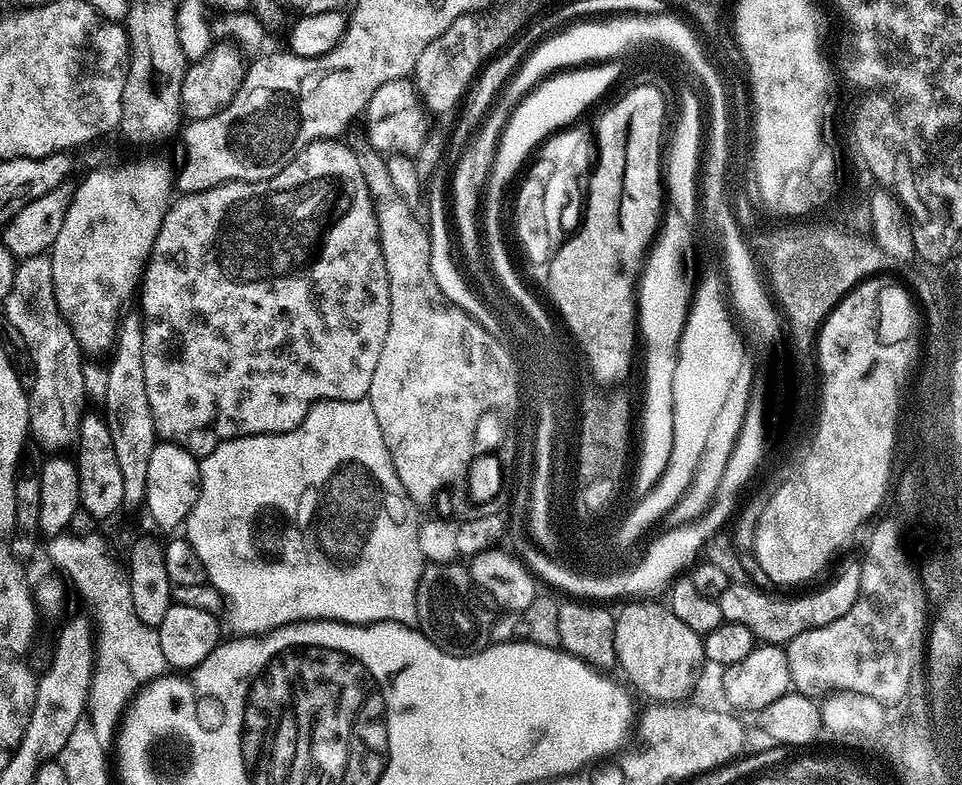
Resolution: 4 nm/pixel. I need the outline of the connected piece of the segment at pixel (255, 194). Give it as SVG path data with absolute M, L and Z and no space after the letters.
M336 138L313 140L277 176L271 176L268 180L231 180L214 186L210 190L177 195L168 205L168 212L164 216L162 226L158 230L158 238L152 247L152 255L148 257L148 263L144 265L144 275L138 289L138 301L140 300L140 308L144 311L144 316L142 315L144 325L142 366L146 374L146 398L150 398L150 410L156 427L156 435L161 441L182 446L190 455L203 458L212 453L223 440L237 440L240 436L272 436L275 432L294 430L306 418L308 409L319 400L363 400L367 397L370 382L374 379L374 369L377 368L378 358L382 355L382 346L386 343L386 334L390 330L390 286L386 274L386 262L382 258L376 210L372 205L370 190L366 186L366 178L362 178L362 166L358 166L355 151L340 143L344 142Z

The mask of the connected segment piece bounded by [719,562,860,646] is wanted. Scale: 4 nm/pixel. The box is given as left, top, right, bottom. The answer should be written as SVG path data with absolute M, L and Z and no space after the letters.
M853 562L844 568L825 588L817 592L808 592L805 596L796 596L793 600L783 600L780 596L767 596L764 590L747 584L729 583L726 594L719 600L722 614L727 622L738 622L754 634L757 641L766 644L786 646L798 634L814 630L842 618L850 606L860 596L860 565Z

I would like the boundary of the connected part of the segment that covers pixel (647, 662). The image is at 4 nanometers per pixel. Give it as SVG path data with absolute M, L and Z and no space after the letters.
M628 602L621 612L615 613L614 646L619 671L628 674L628 680L652 702L684 702L689 699L700 667L705 667L704 642L701 636L680 619L674 618L671 608L660 602Z

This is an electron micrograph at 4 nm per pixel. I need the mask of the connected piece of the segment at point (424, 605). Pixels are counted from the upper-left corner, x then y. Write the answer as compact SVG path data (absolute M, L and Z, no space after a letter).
M429 563L425 567L416 591L416 624L438 650L451 656L478 655L493 643L492 624L496 618L491 598L473 582L465 565Z

